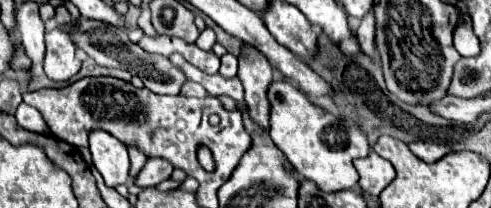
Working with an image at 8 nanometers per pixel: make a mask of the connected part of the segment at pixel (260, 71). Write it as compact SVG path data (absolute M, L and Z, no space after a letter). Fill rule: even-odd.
M243 44L237 76L245 88L245 102L249 106L249 116L255 122L259 122L263 128L269 128L267 88L273 80L273 70L271 70L269 60L263 58L263 54L251 44Z

